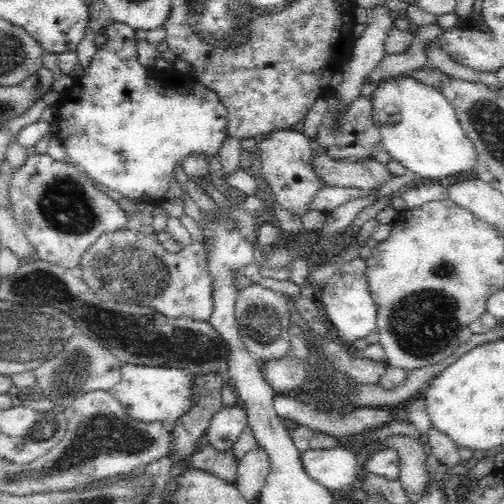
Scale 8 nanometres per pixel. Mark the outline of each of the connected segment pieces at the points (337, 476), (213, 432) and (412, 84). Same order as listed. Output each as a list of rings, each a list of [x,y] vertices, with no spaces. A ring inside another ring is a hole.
[[[337,446],[300,452],[304,471],[328,490],[340,490],[355,480],[356,454]]]
[[[237,403],[214,414],[205,436],[219,451],[230,450],[247,426],[247,412]]]
[[[406,75],[388,78],[379,84],[379,88],[371,94],[372,118],[381,136],[381,148],[384,148],[391,158],[398,160],[406,170],[418,174],[419,180],[443,182],[453,174],[474,173],[474,148],[472,141],[465,136],[457,121],[455,110],[448,104],[444,95],[434,87],[422,84]]]

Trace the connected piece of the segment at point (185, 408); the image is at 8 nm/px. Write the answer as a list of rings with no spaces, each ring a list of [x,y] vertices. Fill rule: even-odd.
[[[123,364],[120,382],[109,393],[121,402],[125,414],[133,421],[145,424],[160,423],[173,432],[176,422],[194,406],[194,379],[185,370],[156,366],[136,366]]]

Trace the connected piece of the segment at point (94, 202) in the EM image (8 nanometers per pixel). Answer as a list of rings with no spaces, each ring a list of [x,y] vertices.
[[[46,154],[28,155],[26,161],[18,169],[12,169],[8,199],[13,217],[22,227],[26,239],[34,247],[39,260],[61,266],[64,269],[76,269],[80,272],[83,254],[104,233],[116,233],[128,228],[126,212],[116,201],[100,191],[88,180],[81,168],[65,160],[57,161]]]

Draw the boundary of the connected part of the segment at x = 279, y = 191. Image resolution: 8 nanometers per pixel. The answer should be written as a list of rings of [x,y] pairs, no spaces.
[[[292,129],[272,130],[266,134],[262,142],[256,144],[261,164],[261,176],[268,184],[268,188],[275,195],[275,200],[288,212],[304,216],[310,210],[310,204],[318,190],[322,190],[326,183],[320,183],[320,177],[314,171],[314,154],[311,139],[303,132]]]

